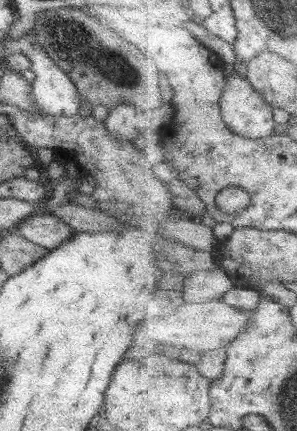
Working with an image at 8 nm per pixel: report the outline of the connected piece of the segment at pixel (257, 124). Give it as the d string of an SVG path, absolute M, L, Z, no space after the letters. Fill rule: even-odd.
M236 71L227 75L223 117L235 134L253 140L270 137L277 123L275 109L264 99L263 93L254 88L248 77Z

